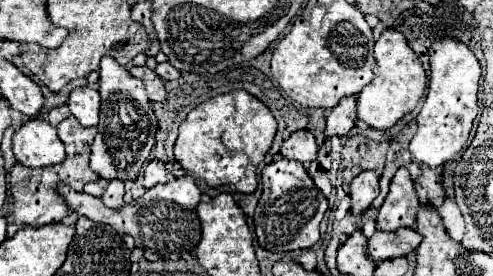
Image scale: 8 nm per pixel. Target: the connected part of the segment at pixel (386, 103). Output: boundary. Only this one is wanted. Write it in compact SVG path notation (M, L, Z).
M386 28L378 38L378 42L374 44L374 58L376 58L376 66L374 66L376 76L358 94L356 112L358 112L358 120L366 122L368 126L376 130L388 130L400 118L404 118L408 112L416 108L418 100L424 96L428 80L418 56L408 46L406 38L392 28Z

